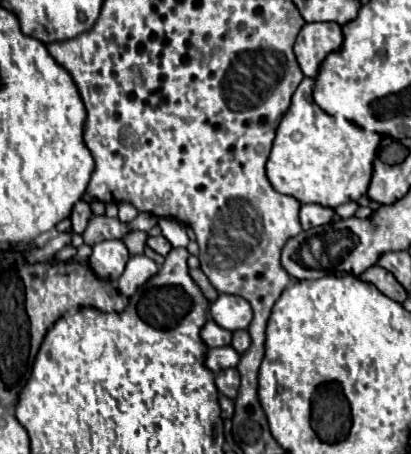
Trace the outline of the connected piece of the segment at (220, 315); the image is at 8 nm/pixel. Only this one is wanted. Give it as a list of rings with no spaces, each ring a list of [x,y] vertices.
[[[218,295],[210,307],[210,315],[220,327],[228,331],[248,329],[252,323],[252,307],[244,297],[238,295]]]

